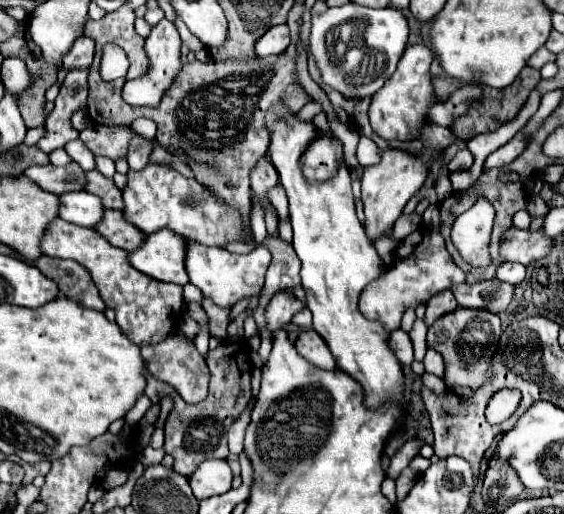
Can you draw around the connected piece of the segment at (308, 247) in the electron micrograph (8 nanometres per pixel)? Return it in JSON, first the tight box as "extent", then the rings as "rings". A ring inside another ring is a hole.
{"extent":[267,103,403,409],"rings":[[[275,103],[269,109],[267,129],[271,137],[271,163],[279,169],[279,183],[289,197],[293,247],[301,259],[301,283],[307,293],[307,307],[313,313],[315,331],[329,345],[339,369],[363,385],[367,407],[375,409],[387,401],[399,401],[403,405],[403,371],[393,351],[387,347],[389,333],[381,323],[365,319],[357,309],[361,291],[383,275],[385,269],[357,219],[351,193],[351,171],[341,163],[337,175],[325,183],[309,183],[303,177],[299,159],[317,139],[319,129],[311,121],[299,121],[285,103]]]}

